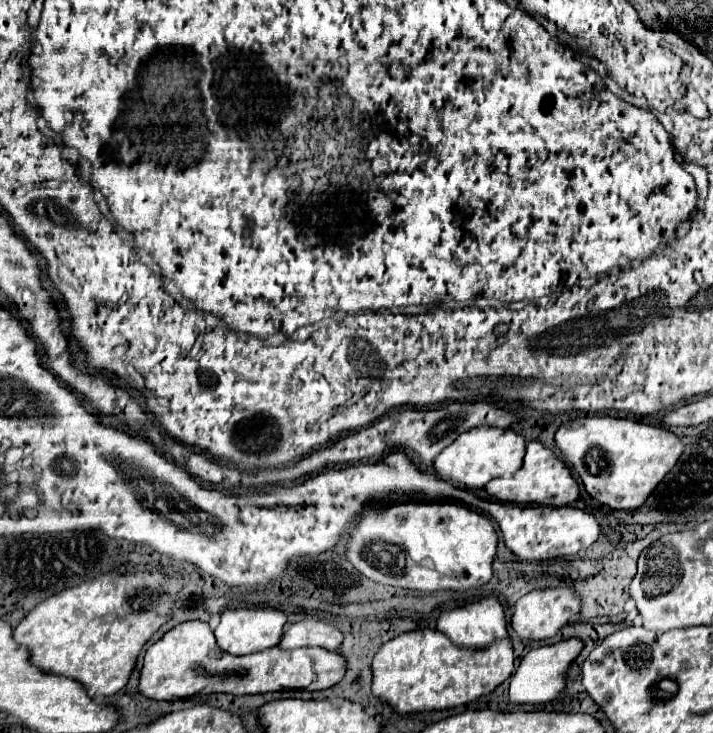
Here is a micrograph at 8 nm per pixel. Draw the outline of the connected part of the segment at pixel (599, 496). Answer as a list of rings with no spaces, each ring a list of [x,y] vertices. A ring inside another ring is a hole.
[[[585,416],[563,424],[555,434],[555,446],[579,474],[587,494],[613,510],[639,508],[683,452],[671,430],[611,416]]]

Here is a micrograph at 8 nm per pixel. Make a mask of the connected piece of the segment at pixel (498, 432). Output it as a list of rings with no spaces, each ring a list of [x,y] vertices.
[[[473,428],[469,432],[463,432],[453,444],[449,444],[435,460],[435,472],[441,480],[451,482],[455,486],[465,488],[483,488],[487,482],[499,476],[513,476],[525,456],[525,438],[519,436],[513,430],[501,430],[501,428]]]

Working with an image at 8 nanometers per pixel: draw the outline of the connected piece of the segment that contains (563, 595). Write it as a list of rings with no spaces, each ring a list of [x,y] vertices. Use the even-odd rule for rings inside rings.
[[[545,588],[545,590],[533,590],[517,600],[515,612],[511,618],[511,628],[519,634],[523,640],[545,640],[557,634],[559,628],[563,628],[573,614],[579,612],[579,596],[569,588]]]

